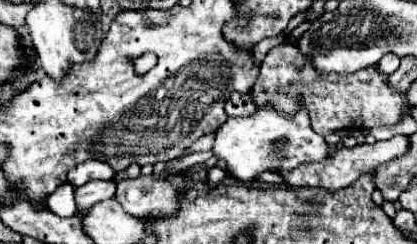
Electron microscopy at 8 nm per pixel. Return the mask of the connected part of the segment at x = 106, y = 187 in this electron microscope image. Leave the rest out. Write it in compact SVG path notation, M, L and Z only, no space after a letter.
M90 181L82 187L78 187L74 191L76 197L76 207L78 207L78 215L84 217L84 213L88 213L88 207L112 199L116 193L116 185L112 181Z

